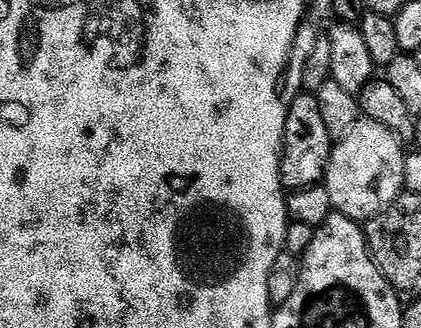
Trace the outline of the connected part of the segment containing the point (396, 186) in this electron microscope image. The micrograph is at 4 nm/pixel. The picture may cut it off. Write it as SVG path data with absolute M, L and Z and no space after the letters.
M363 117L358 123L345 133L343 139L338 140L332 146L331 159L327 162L327 173L325 176L325 186L331 206L336 212L356 221L366 221L373 218L377 213L381 213L398 195L404 194L405 188L405 148L393 132L385 125L377 121Z

